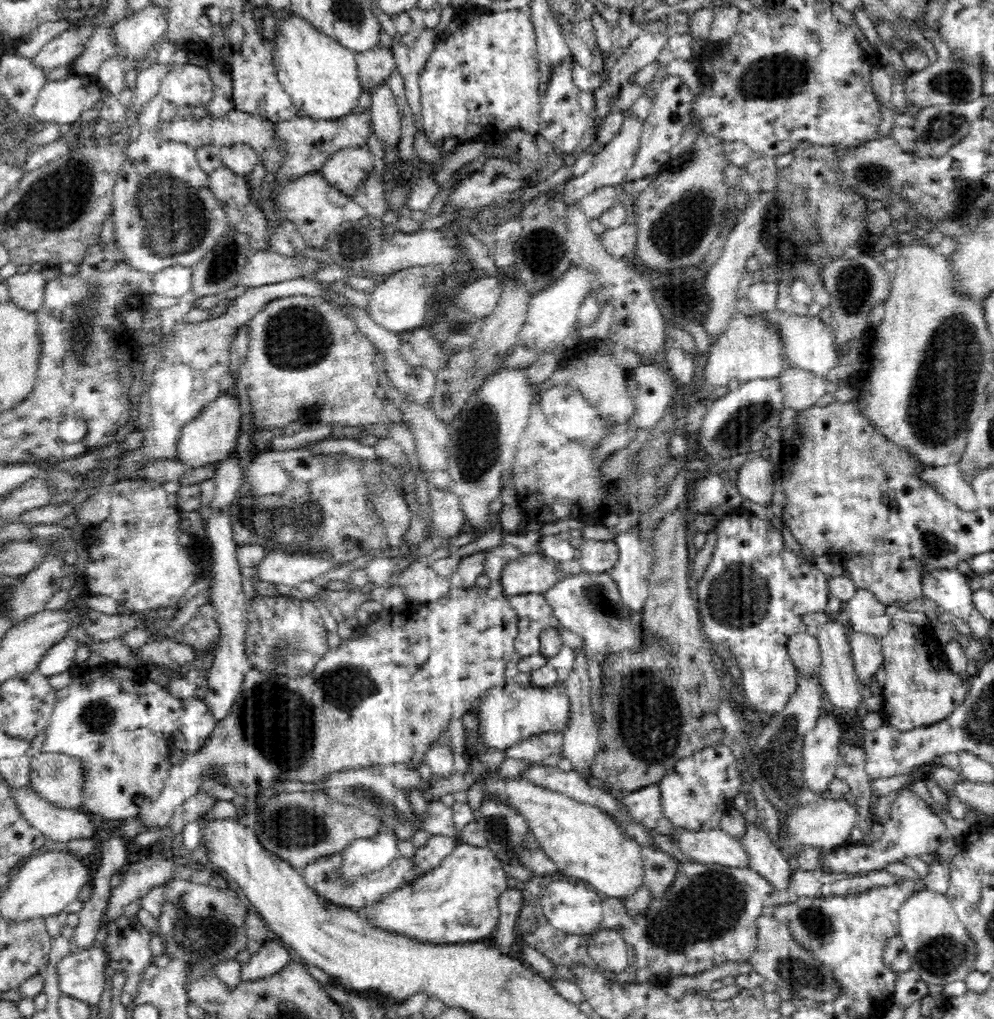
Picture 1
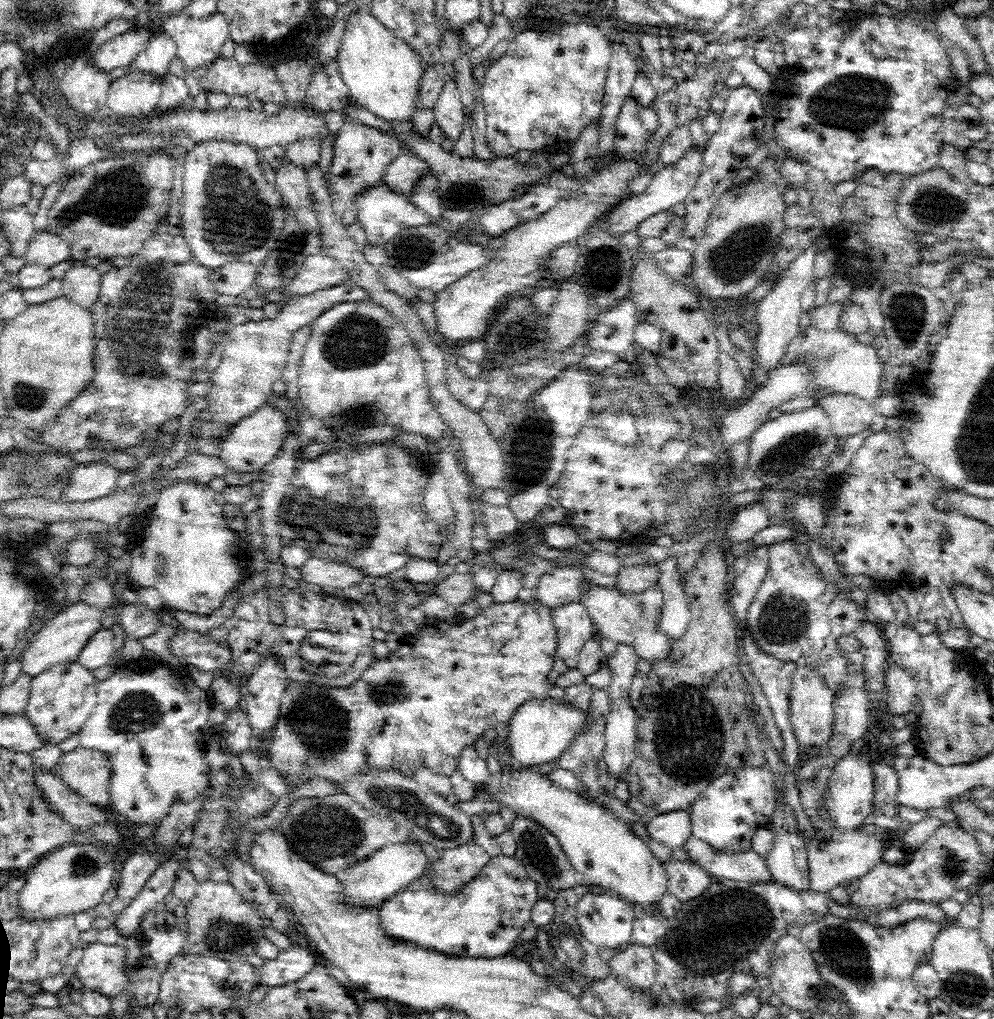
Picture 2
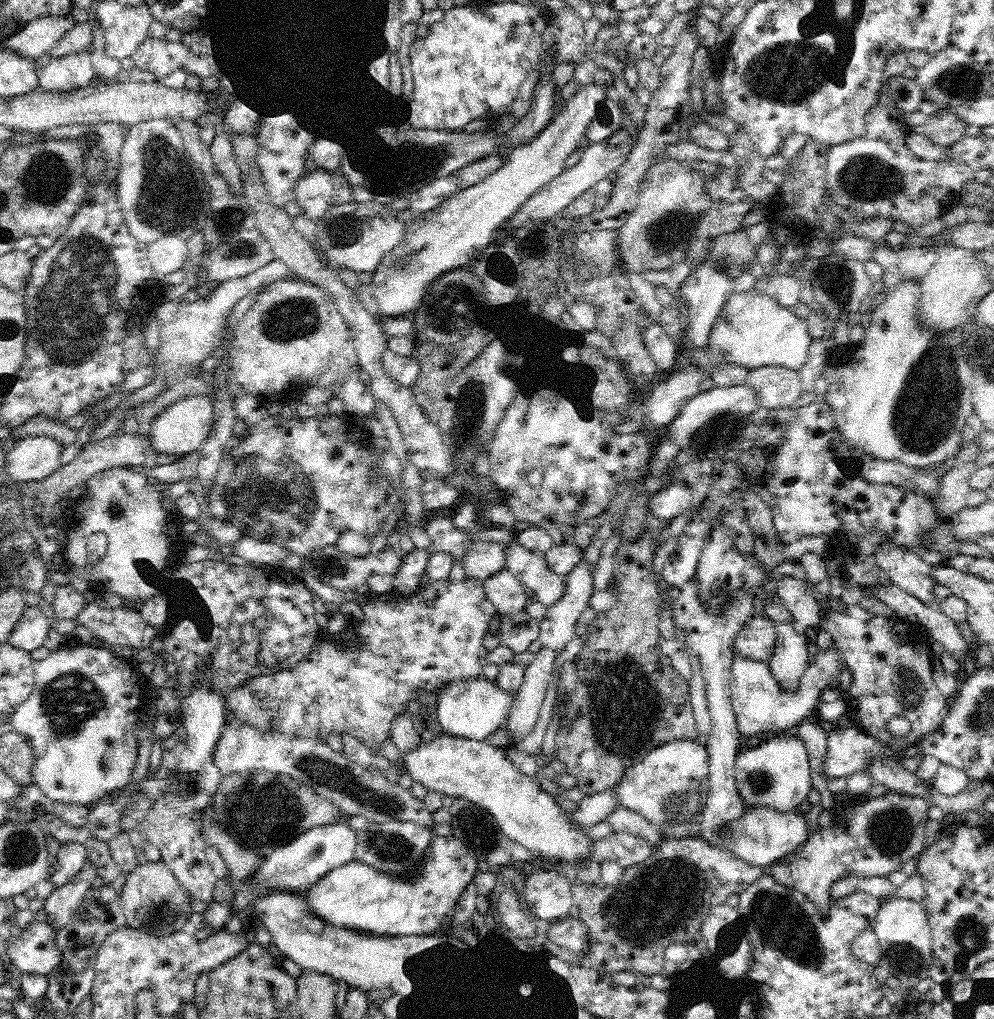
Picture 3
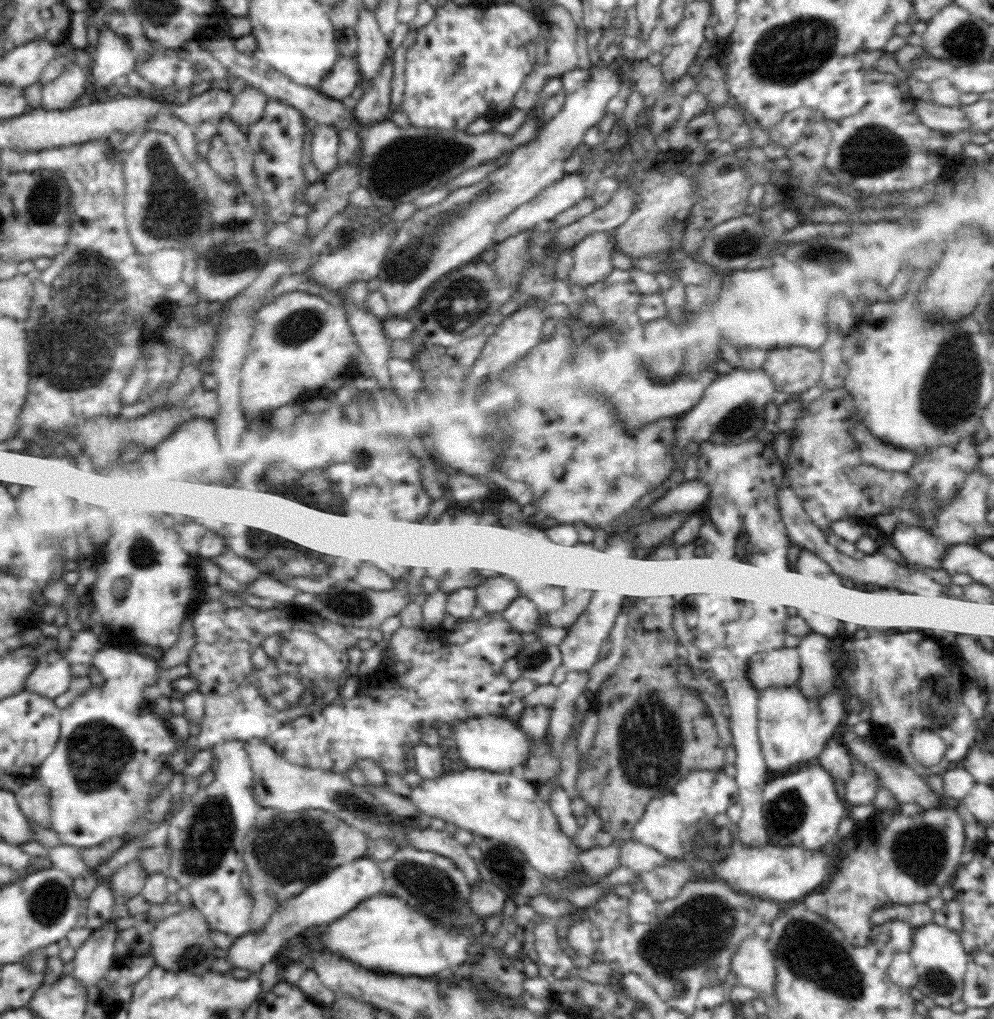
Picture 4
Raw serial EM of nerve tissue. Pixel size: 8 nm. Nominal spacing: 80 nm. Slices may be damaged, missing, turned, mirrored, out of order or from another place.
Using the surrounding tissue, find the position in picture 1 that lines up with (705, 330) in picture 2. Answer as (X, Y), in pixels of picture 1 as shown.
(648, 313)

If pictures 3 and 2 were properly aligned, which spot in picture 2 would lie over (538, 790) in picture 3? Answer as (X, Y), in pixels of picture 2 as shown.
(599, 818)

